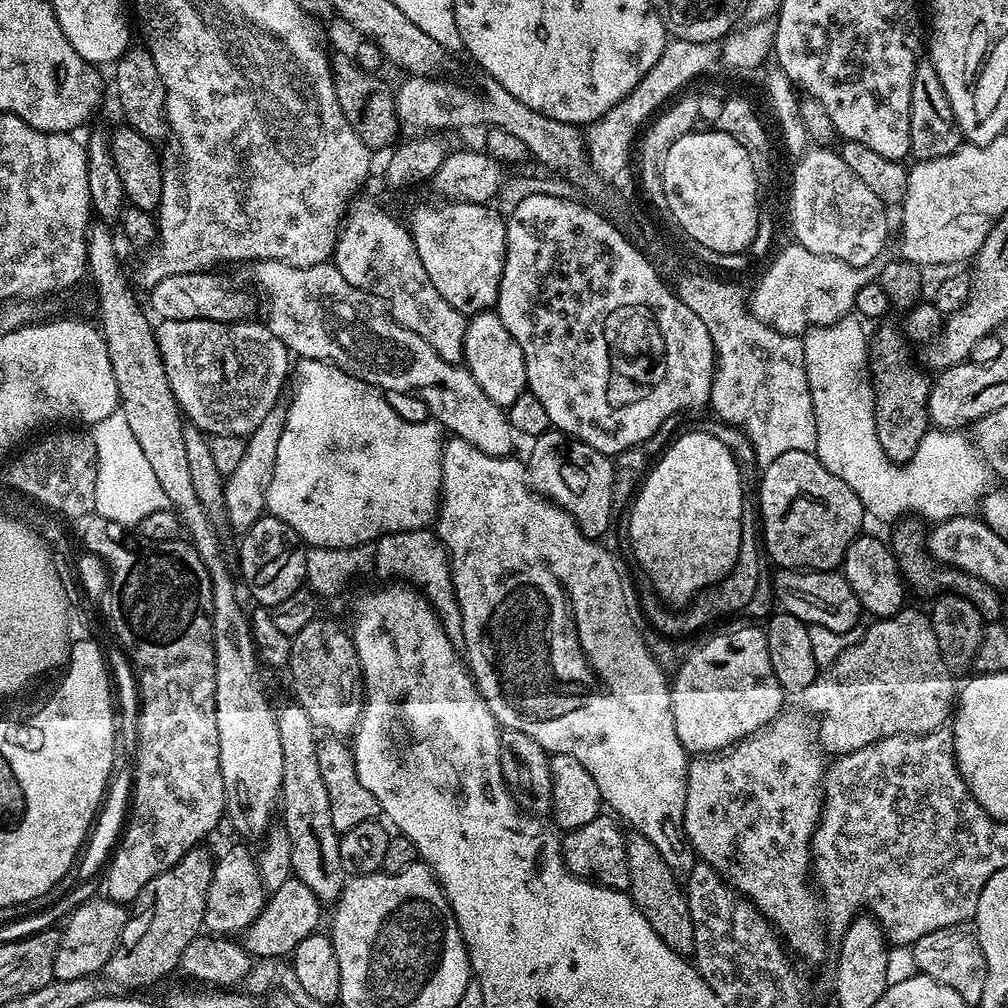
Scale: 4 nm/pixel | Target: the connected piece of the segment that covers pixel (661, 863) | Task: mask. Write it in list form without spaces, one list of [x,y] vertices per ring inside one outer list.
[[[633,831],[631,835],[626,840],[626,856],[630,866],[628,888],[632,900],[646,918],[646,922],[650,922],[654,934],[658,934],[658,938],[662,938],[666,946],[670,946],[685,958],[691,957],[696,951],[696,943],[694,922],[690,918],[685,889],[681,881],[677,880],[676,873],[672,871],[666,858],[662,858],[658,846],[654,846],[654,842],[646,839],[641,832]]]

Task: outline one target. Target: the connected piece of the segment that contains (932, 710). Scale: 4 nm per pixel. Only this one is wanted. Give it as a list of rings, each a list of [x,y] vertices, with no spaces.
[[[908,606],[894,616],[880,618],[872,623],[876,624],[870,625],[865,630],[864,637],[853,642],[834,663],[825,667],[817,675],[814,683],[802,694],[802,700],[804,700],[805,704],[803,704],[803,707],[818,721],[820,747],[825,753],[836,752],[832,754],[843,754],[845,752],[853,752],[854,750],[862,750],[862,746],[870,746],[882,738],[890,738],[891,736],[925,736],[927,732],[935,732],[936,729],[945,727],[953,715],[954,701],[958,696],[958,688],[957,685],[952,685],[954,677],[942,662],[942,654],[938,650],[938,638],[934,638],[931,619],[925,613],[923,616],[922,613],[915,612],[911,606]]]

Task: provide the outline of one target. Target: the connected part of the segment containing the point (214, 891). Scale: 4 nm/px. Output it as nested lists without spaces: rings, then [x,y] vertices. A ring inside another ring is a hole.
[[[236,844],[221,854],[212,870],[212,881],[208,887],[208,907],[203,927],[212,934],[243,933],[258,918],[264,909],[266,885],[260,874],[258,860],[251,856],[242,845]]]

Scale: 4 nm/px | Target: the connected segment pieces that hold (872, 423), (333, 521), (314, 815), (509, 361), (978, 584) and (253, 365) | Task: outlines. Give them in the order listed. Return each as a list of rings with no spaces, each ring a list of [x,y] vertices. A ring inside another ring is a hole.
[[[849,314],[843,320],[818,324],[803,333],[806,382],[812,399],[813,420],[817,424],[815,456],[822,462],[822,466],[826,466],[826,470],[830,470],[830,474],[842,478],[842,482],[846,482],[846,486],[858,494],[869,517],[877,516],[880,520],[896,522],[908,513],[928,522],[939,522],[969,515],[989,487],[990,469],[967,435],[959,436],[962,434],[956,430],[930,430],[907,464],[893,464],[882,450],[876,433],[876,397],[872,395],[872,385],[866,375],[870,340],[866,332],[864,336],[863,326],[855,315]]]
[[[301,359],[295,365],[296,393],[292,396],[292,405],[287,405],[284,417],[282,438],[278,438],[278,452],[274,458],[273,478],[270,480],[267,499],[267,511],[281,520],[284,528],[293,528],[305,545],[314,548],[359,548],[371,545],[380,537],[393,532],[408,532],[427,529],[438,515],[440,498],[440,462],[442,459],[442,428],[431,419],[403,420],[388,405],[389,398],[374,385],[360,381],[326,361]]]
[[[296,702],[282,707],[277,711],[276,725],[281,739],[283,754],[283,770],[280,780],[280,807],[282,806],[282,827],[287,831],[287,837],[291,839],[291,862],[295,877],[310,886],[317,899],[321,903],[329,904],[338,900],[344,891],[348,878],[341,858],[339,833],[333,828],[333,819],[330,816],[329,792],[322,779],[321,767],[318,764],[318,735],[316,727],[311,722],[308,714]]]
[[[495,311],[475,313],[467,321],[464,329],[463,363],[486,397],[503,410],[509,409],[515,399],[528,388],[522,346],[514,342],[510,330],[506,330],[506,326]]]
[[[904,518],[895,525],[890,539],[890,547],[896,564],[900,568],[901,577],[906,581],[907,587],[916,592],[936,592],[935,594],[955,594],[964,596],[980,611],[980,616],[986,622],[996,622],[1001,619],[1000,600],[997,589],[993,588],[988,580],[979,580],[961,568],[940,563],[928,551],[925,521],[920,518]]]
[[[170,319],[160,320],[159,323],[155,325],[156,344],[159,346],[160,356],[164,360],[168,381],[171,384],[173,394],[175,394],[176,403],[181,408],[181,413],[185,416],[185,419],[207,436],[213,437],[216,435],[232,434],[234,436],[247,438],[262,424],[263,419],[266,418],[270,410],[277,407],[277,388],[281,386],[287,370],[289,373],[290,364],[288,368],[288,359],[290,359],[290,353],[283,342],[278,340],[278,338],[268,330],[267,326],[259,321],[258,323],[254,321],[255,320],[223,321],[210,319]]]

